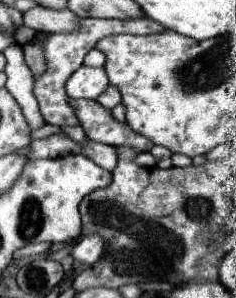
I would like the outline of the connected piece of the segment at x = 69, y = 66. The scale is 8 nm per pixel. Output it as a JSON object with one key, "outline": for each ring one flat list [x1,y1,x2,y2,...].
{"outline":[[137,17,137,19,83,19,81,29,77,33,59,33,59,35,47,35,45,39,45,57,47,57,47,71,35,79,35,97,39,101,41,115,47,123,51,125,77,125,77,117,73,115,73,109,67,103,67,93,65,93,65,83,67,79,83,65,83,57,103,39,109,35,155,35,165,31,161,23,149,19,149,17]]}

